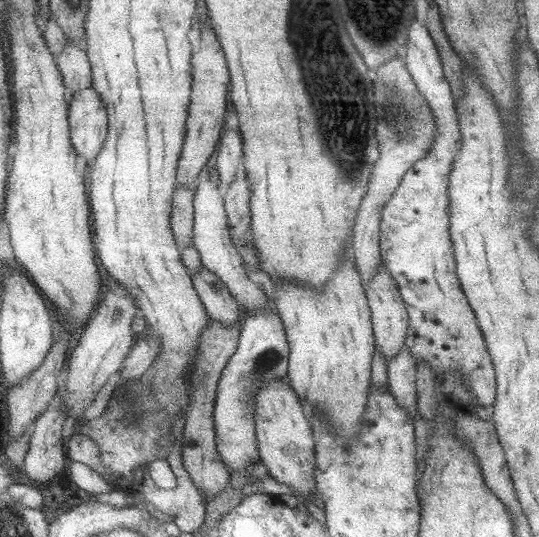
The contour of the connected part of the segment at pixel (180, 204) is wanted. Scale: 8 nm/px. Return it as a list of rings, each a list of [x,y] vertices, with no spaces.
[[[180,185],[176,194],[172,218],[173,230],[180,246],[184,249],[195,245],[196,190]]]

